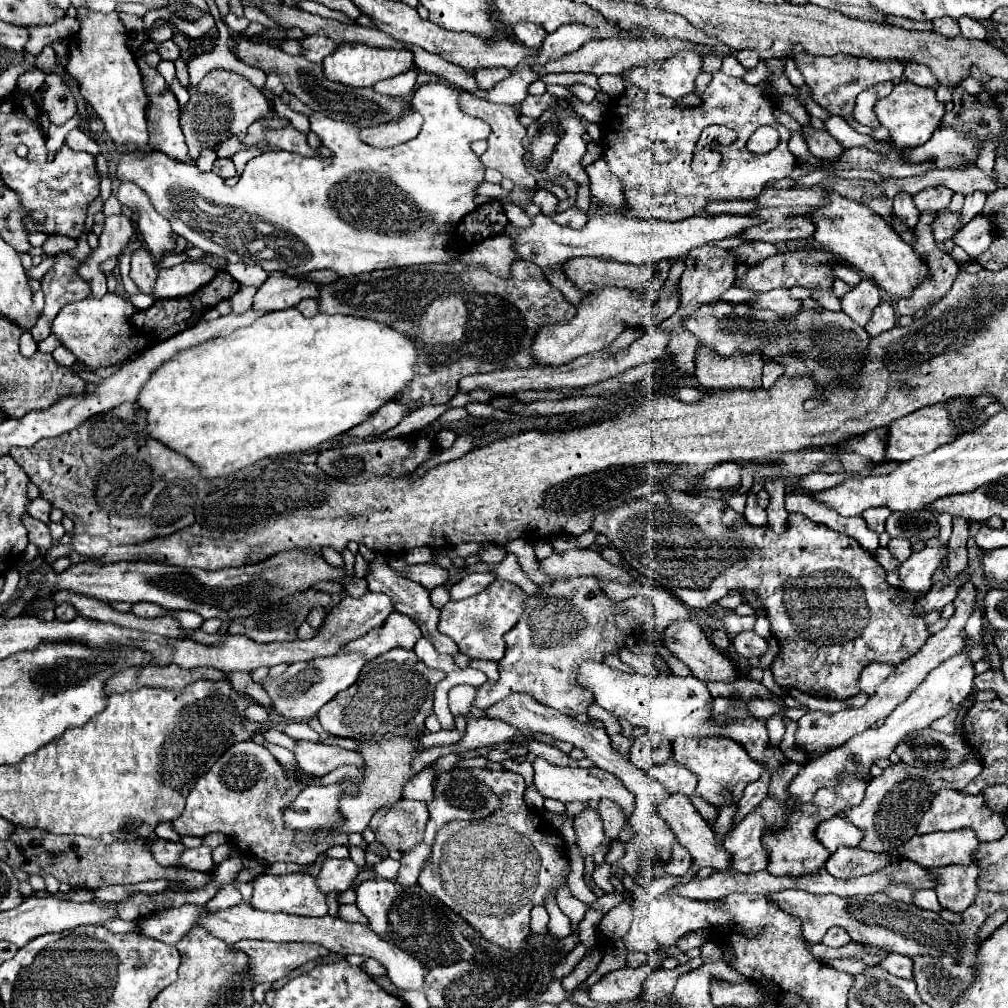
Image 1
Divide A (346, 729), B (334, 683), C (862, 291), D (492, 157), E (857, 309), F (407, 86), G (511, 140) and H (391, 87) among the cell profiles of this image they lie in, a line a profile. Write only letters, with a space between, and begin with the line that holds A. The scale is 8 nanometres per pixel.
A
B
C E
D G
F H

